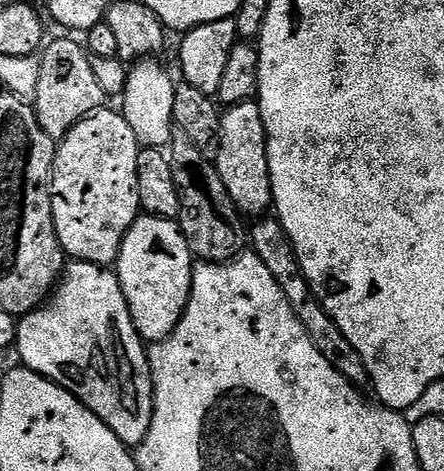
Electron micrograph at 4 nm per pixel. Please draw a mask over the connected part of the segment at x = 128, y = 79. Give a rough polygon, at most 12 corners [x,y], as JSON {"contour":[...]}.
{"contour":[[95,59],[105,97],[145,148],[173,133],[177,81],[159,59]]}

